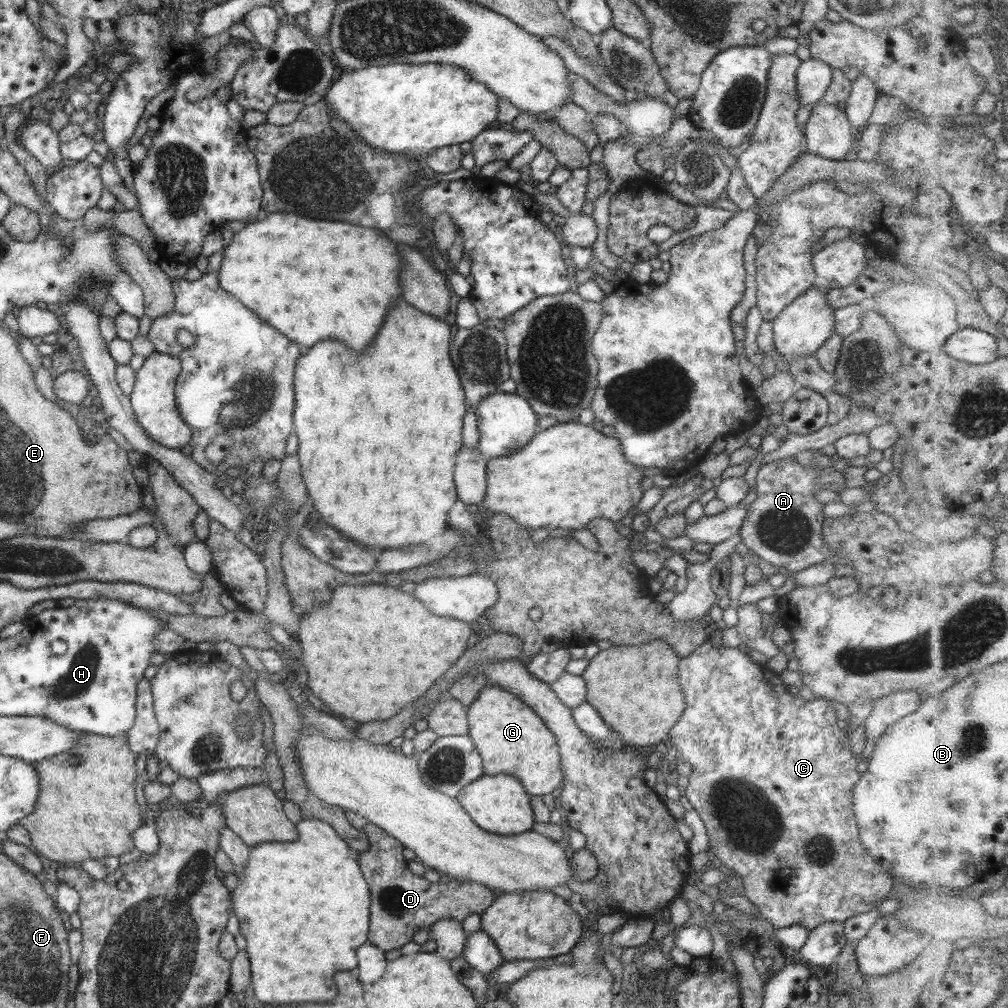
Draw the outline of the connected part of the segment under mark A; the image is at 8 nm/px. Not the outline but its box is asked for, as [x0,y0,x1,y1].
[738,457,845,572]

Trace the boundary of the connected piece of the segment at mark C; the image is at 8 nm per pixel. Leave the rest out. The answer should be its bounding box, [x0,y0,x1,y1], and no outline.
[668,642,895,931]

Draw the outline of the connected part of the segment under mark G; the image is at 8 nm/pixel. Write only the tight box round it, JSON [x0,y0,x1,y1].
[466,684,562,797]

